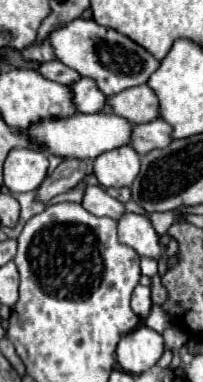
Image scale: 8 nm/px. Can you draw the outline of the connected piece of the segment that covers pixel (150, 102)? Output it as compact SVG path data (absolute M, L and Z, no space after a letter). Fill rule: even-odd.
M138 85L114 97L108 97L108 105L112 105L116 115L128 119L134 125L148 123L158 117L156 93L152 93L148 85Z

